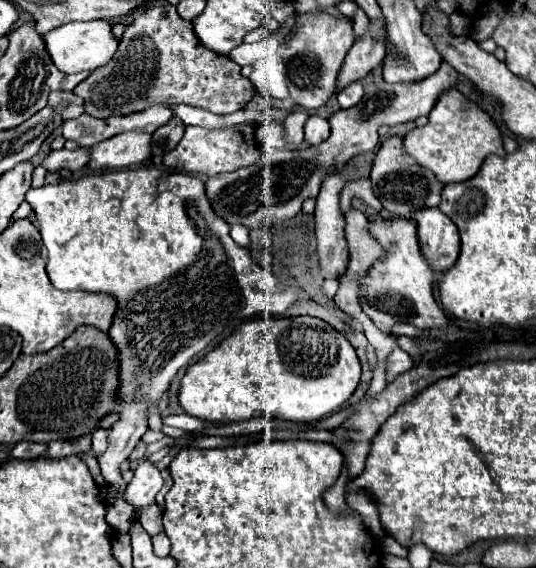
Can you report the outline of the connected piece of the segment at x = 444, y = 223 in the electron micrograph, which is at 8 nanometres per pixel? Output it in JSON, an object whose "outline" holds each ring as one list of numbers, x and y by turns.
{"outline":[[438,208,420,210,414,214,416,234,422,248,422,254,436,272,448,270,460,252,458,228,446,218]]}

